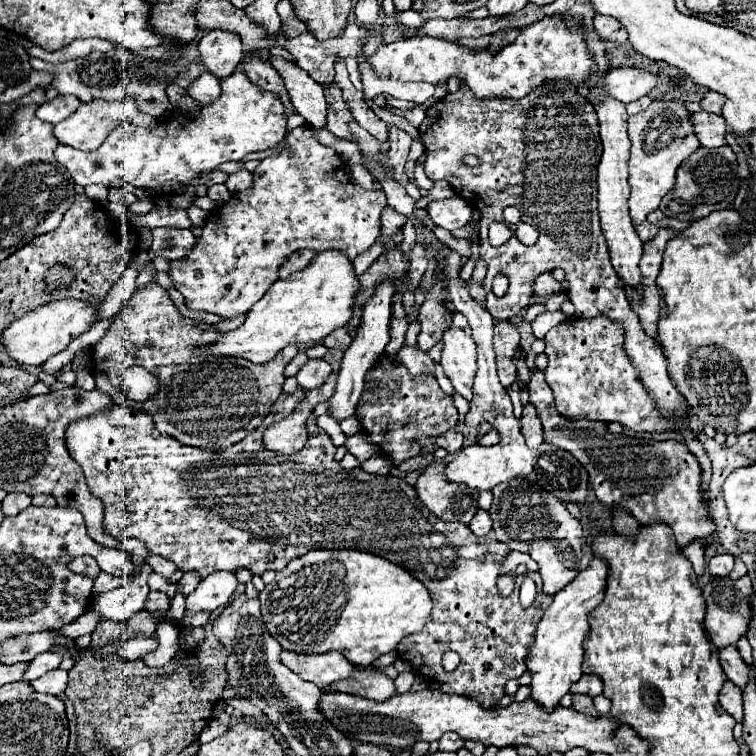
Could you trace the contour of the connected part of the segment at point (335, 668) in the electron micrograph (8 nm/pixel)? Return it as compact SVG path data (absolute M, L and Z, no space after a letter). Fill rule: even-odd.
M284 650L280 660L288 664L292 672L296 672L302 680L314 682L318 688L326 688L336 680L344 680L356 670L354 664L348 664L340 652L324 652L324 654L296 654Z

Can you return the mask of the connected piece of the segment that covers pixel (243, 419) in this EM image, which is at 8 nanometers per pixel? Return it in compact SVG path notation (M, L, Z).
M156 282L146 284L144 288L134 290L132 298L122 306L122 310L114 316L110 328L102 336L100 342L96 342L90 350L90 360L92 360L92 374L96 378L96 388L104 394L108 394L116 404L126 404L130 406L130 400L122 392L122 374L130 366L142 366L150 370L152 374L156 372L160 390L150 396L146 402L138 404L138 410L146 412L152 416L154 426L178 442L186 446L196 446L196 448L230 448L232 444L244 440L250 432L254 432L264 416L270 412L272 402L280 396L282 384L286 380L284 368L286 364L298 354L298 346L288 346L282 352L276 354L276 360L270 360L268 364L252 364L248 360L240 360L238 356L212 356L206 352L206 346L214 344L222 332L218 332L212 324L198 322L184 318L174 302L170 300L168 292L158 286Z

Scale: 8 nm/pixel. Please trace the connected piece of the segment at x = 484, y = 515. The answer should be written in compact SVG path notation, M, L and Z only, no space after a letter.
M478 510L476 512L476 516L472 518L472 522L470 522L470 530L476 534L476 536L484 536L484 534L488 534L490 530L492 530L492 520L490 520L490 516L488 516L488 512L486 510Z

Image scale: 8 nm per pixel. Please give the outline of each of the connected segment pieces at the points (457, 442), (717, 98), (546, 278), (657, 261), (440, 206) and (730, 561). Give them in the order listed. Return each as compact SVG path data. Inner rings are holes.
M448 430L436 438L436 446L442 446L448 454L458 452L462 448L462 444L464 444L464 436L460 432L454 432L454 430Z
M708 92L704 98L702 98L702 108L706 110L706 112L714 112L714 114L720 114L720 108L722 108L722 102L724 102L726 98L724 96L720 96L718 92Z
M544 272L534 280L534 296L538 296L538 298L546 298L560 290L562 290L562 284L554 280L552 272Z
M660 228L658 234L644 244L644 254L640 260L640 272L642 272L642 280L656 280L658 272L660 272L660 264L662 264L662 252L666 248L666 242L670 238L674 238L678 232L672 228Z
M452 196L446 200L434 200L428 204L426 210L428 210L432 222L440 228L446 228L446 230L462 228L472 218L470 216L472 208L460 196Z
M716 554L716 556L710 558L706 570L712 576L728 576L732 572L732 566L734 566L734 556L732 554Z

